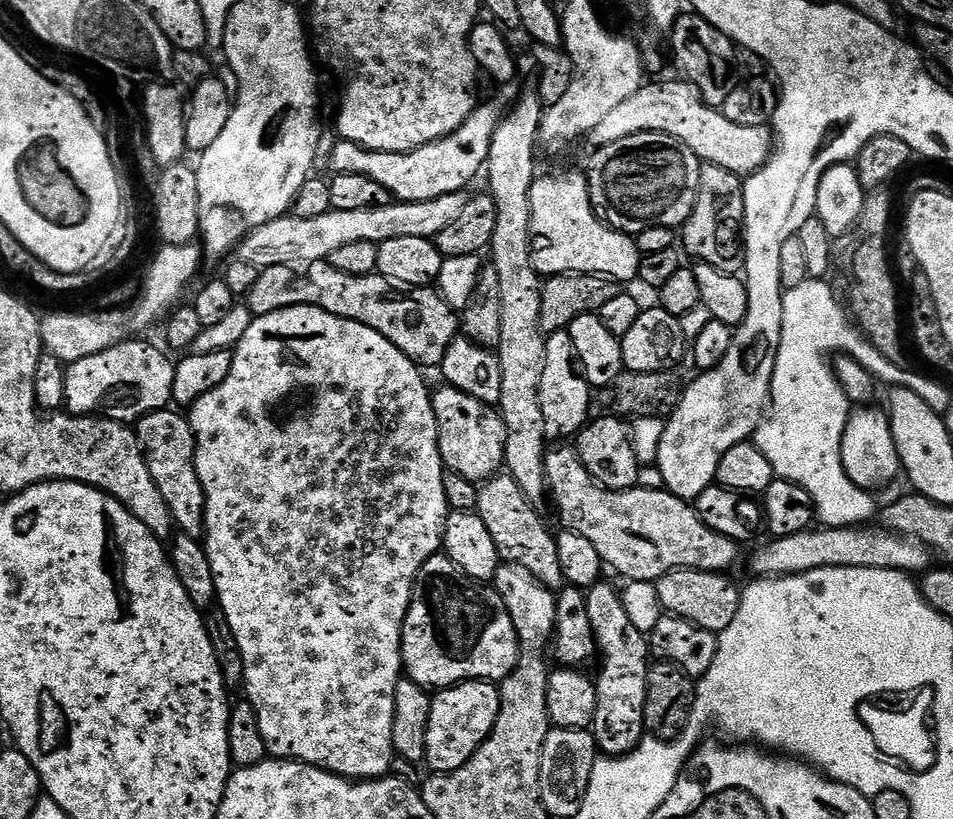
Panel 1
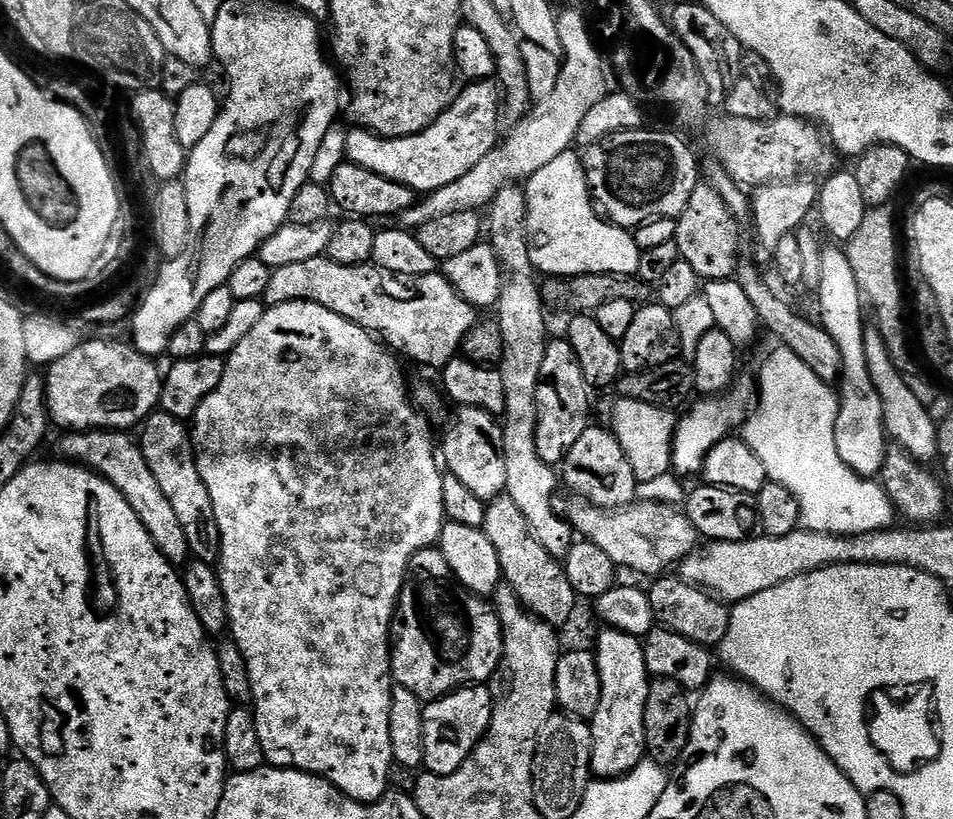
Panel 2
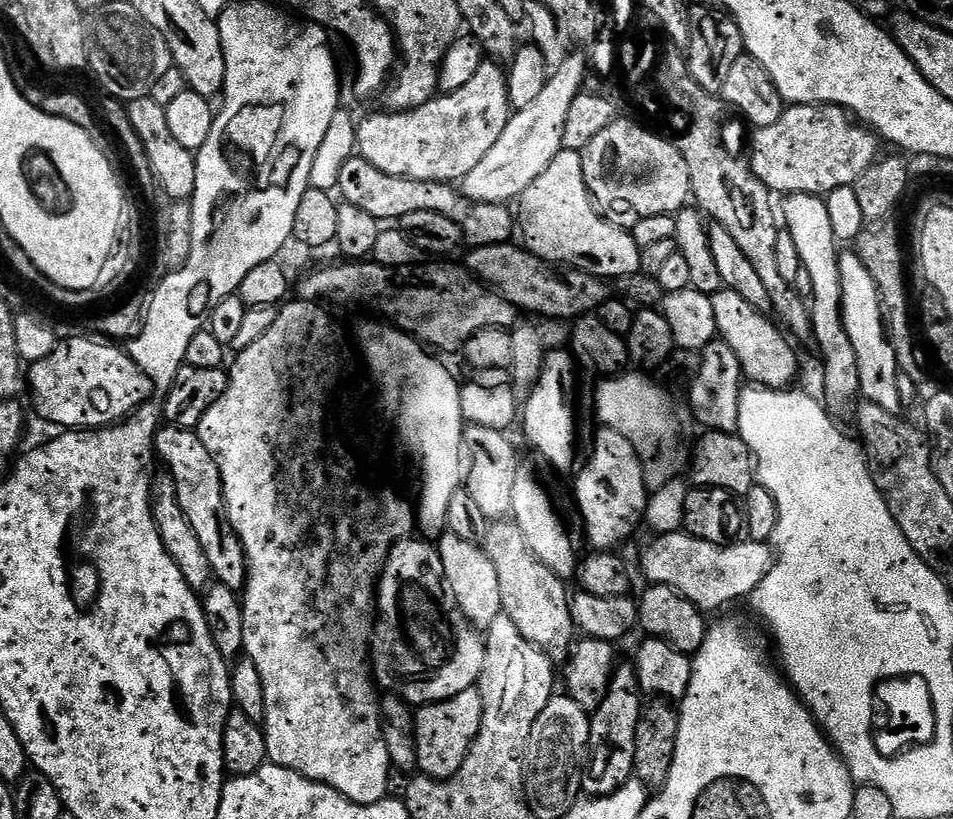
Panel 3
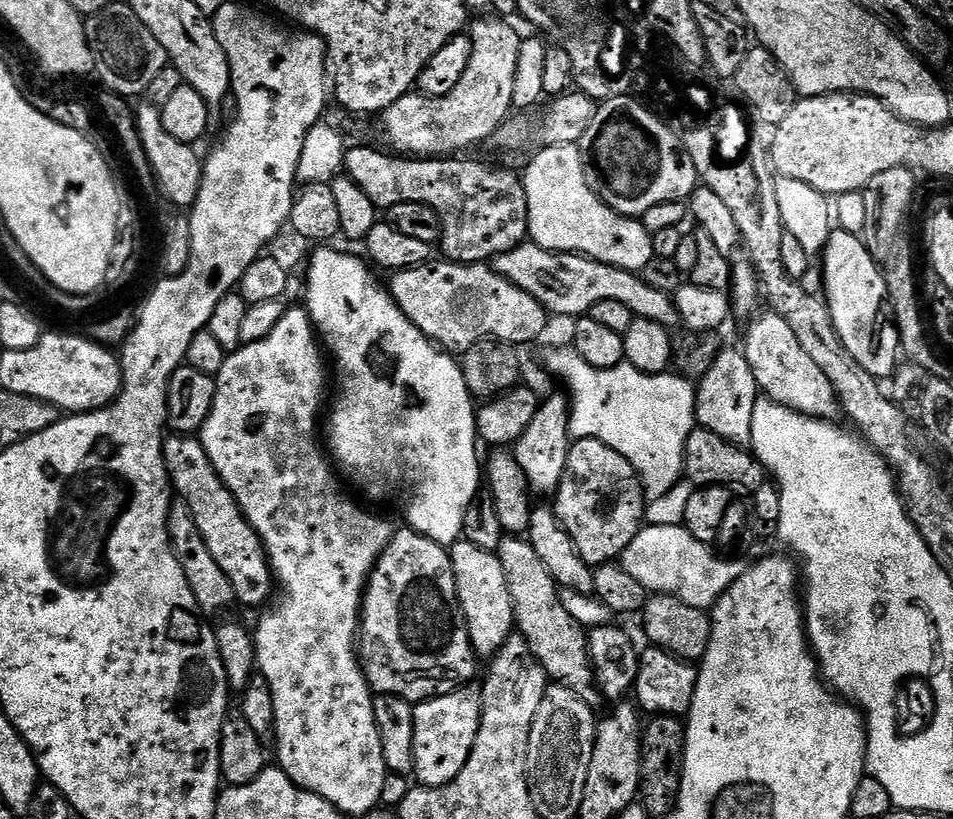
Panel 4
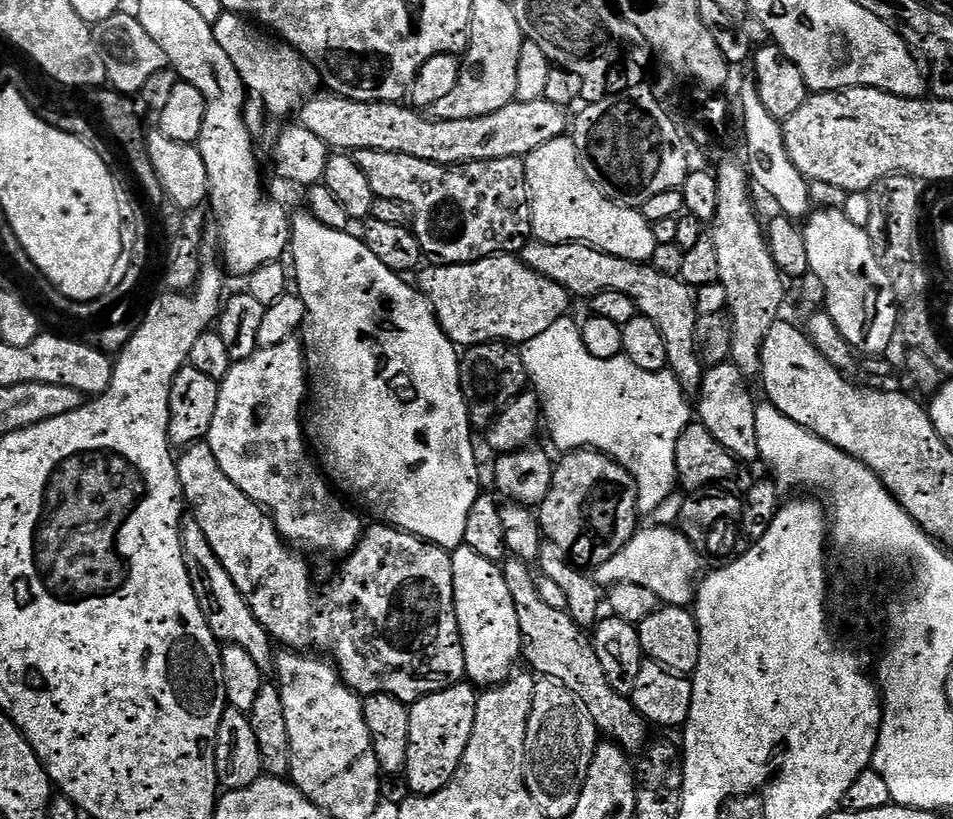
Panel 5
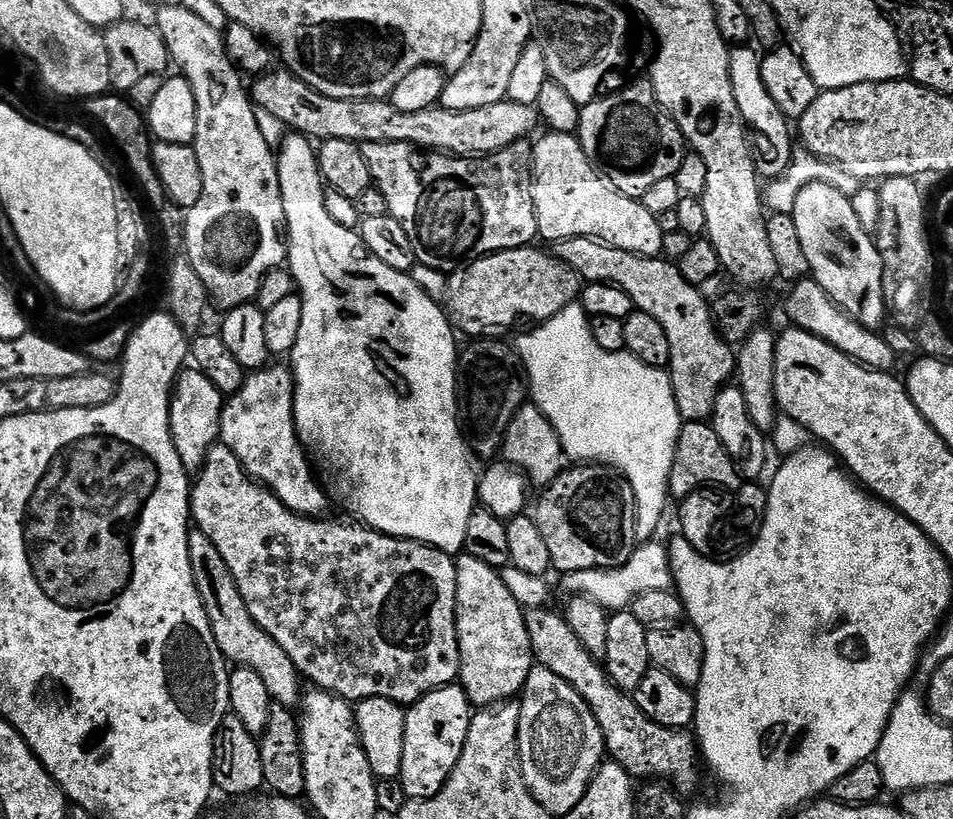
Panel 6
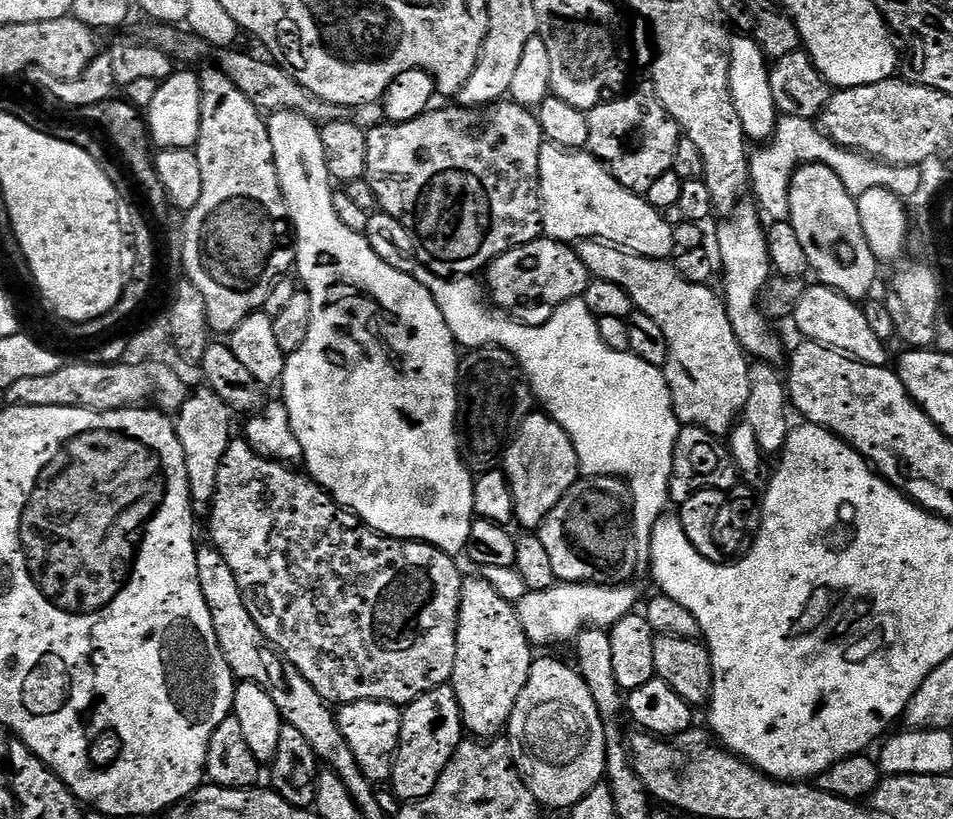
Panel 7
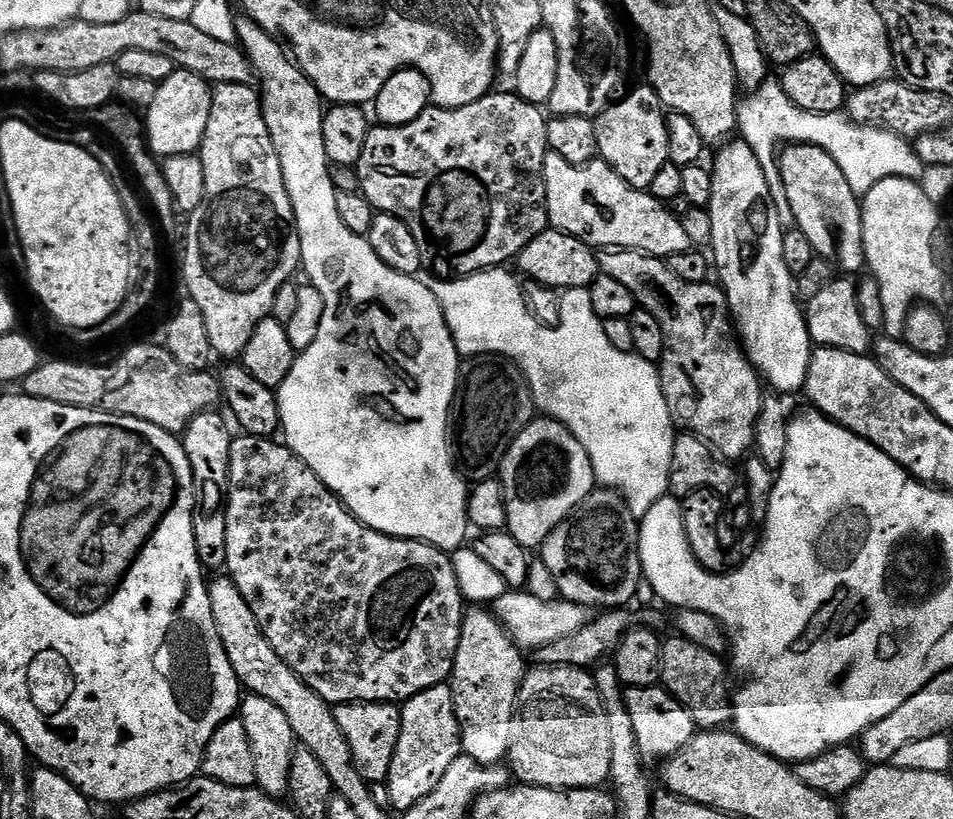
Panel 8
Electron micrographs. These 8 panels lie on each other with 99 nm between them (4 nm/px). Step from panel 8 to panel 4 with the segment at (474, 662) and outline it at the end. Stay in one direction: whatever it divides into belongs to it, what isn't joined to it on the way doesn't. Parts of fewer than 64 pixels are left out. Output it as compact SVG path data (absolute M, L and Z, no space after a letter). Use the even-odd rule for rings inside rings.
M463 538L451 545L452 569L456 579L456 599L460 615L468 628L472 650L480 658L491 658L513 635L516 619L510 602L510 590L502 574L502 562L495 552L487 552Z

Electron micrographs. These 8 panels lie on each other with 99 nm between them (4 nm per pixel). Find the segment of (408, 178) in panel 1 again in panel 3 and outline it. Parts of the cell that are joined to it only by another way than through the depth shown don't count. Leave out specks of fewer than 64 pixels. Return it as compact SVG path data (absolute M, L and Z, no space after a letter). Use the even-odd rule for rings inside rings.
M486 62L482 66L478 66L478 74L474 74L474 78L470 78L470 82L466 82L466 86L462 86L462 90L437 94L417 108L411 108L408 112L379 110L380 112L366 117L364 121L360 120L356 125L356 147L359 155L366 157L374 166L378 166L378 170L386 170L386 174L409 176L415 180L463 181L465 174L470 170L474 170L474 166L478 166L478 162L482 162L482 157L490 151L490 146L494 146L494 142L498 142L498 138L502 135L502 130L506 130L508 117L514 111L512 103L508 100L508 73L504 68L500 69L498 65L492 63L496 62Z

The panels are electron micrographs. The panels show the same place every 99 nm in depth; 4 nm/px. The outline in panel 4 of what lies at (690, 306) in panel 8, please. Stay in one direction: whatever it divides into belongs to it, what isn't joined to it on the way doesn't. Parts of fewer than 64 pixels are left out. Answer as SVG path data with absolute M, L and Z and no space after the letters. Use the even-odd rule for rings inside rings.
M525 242L495 257L494 267L502 278L529 292L553 317L579 318L591 313L598 302L613 300L622 302L622 306L630 306L633 317L653 320L669 330L678 324L676 301L669 293L654 289L640 274L591 260L588 256L575 252L551 252Z

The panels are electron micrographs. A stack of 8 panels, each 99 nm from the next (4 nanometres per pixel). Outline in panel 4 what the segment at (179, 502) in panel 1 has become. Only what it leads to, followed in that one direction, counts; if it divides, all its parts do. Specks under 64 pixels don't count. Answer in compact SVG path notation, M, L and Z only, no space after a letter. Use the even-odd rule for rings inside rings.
M169 435L164 441L164 465L168 468L168 479L175 495L187 504L206 542L206 550L214 554L214 562L218 562L218 566L222 566L222 574L230 578L237 601L241 605L267 605L268 595L274 592L274 573L268 566L264 544L232 497L232 491L214 470L203 443L192 436Z

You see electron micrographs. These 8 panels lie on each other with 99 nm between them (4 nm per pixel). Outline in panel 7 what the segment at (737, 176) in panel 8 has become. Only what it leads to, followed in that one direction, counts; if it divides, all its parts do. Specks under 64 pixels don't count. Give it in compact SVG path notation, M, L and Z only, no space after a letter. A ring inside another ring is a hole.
M741 202L727 217L728 220L720 228L716 236L716 244L720 247L718 260L724 263L724 288L728 317L734 326L734 334L749 357L760 362L776 362L780 356L780 340L772 333L768 325L769 317L756 305L756 299L761 299L767 289L770 277L773 275L772 263L768 257L768 234L762 221L761 213L755 203Z

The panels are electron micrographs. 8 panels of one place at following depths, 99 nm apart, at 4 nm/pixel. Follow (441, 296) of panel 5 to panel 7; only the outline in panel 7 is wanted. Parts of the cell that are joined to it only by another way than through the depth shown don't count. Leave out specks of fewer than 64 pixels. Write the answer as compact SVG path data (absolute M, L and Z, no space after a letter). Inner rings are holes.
M547 238L510 249L488 265L486 275L486 292L491 303L504 310L518 307L520 300L541 300L544 304L559 306L581 299L590 283L579 251L571 243Z

